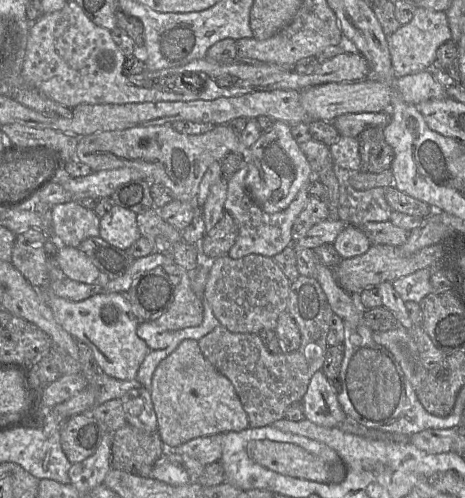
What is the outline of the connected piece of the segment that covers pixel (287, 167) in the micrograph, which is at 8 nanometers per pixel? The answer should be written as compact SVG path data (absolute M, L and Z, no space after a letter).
M274 121L258 140L245 151L248 174L245 185L251 198L267 213L274 214L285 210L296 198L301 187L310 182L313 171L291 134L290 125Z

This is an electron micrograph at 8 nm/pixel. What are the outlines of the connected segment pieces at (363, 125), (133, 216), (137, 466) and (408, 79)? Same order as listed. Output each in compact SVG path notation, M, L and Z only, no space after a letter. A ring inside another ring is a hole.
M388 111L348 113L336 117L332 124L339 135L357 138L365 129L375 126L385 127L391 119Z
M114 205L100 218L100 235L111 245L127 250L142 237L137 224L137 214L125 207Z
M127 423L113 433L111 467L148 477L155 462L166 450L158 430L146 432Z
M428 70L399 77L396 85L402 99L413 105L419 105L430 99L442 100L449 97Z

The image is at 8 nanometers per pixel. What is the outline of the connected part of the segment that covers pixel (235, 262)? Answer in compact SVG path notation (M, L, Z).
M249 254L239 259L223 255L212 260L205 287L205 297L222 326L233 333L259 334L262 330L275 330L279 315L287 311L291 282L272 257Z

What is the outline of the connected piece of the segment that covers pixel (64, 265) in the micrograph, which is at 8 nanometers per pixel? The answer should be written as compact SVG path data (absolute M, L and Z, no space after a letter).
M63 245L56 254L56 266L71 280L85 284L97 283L100 270L78 247Z

